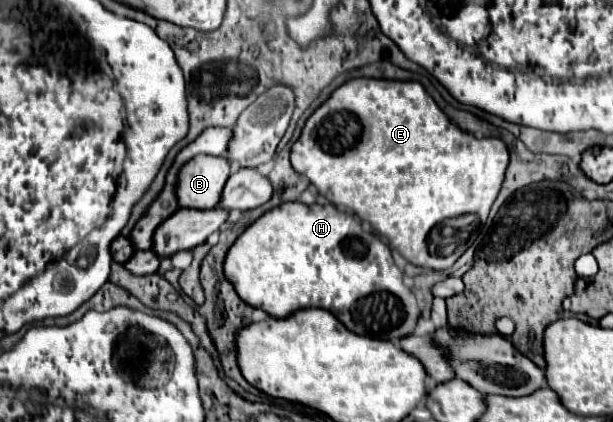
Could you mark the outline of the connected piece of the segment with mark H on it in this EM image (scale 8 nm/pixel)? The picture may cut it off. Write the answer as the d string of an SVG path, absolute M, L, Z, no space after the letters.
M287 202L269 210L229 248L225 276L233 282L241 300L253 308L265 310L273 318L287 318L295 314L295 310L311 306L325 308L351 332L395 344L415 330L421 316L415 294L403 284L403 272L393 264L391 250L375 234L363 230L359 220L351 214L339 212L333 204L305 206L301 202Z

